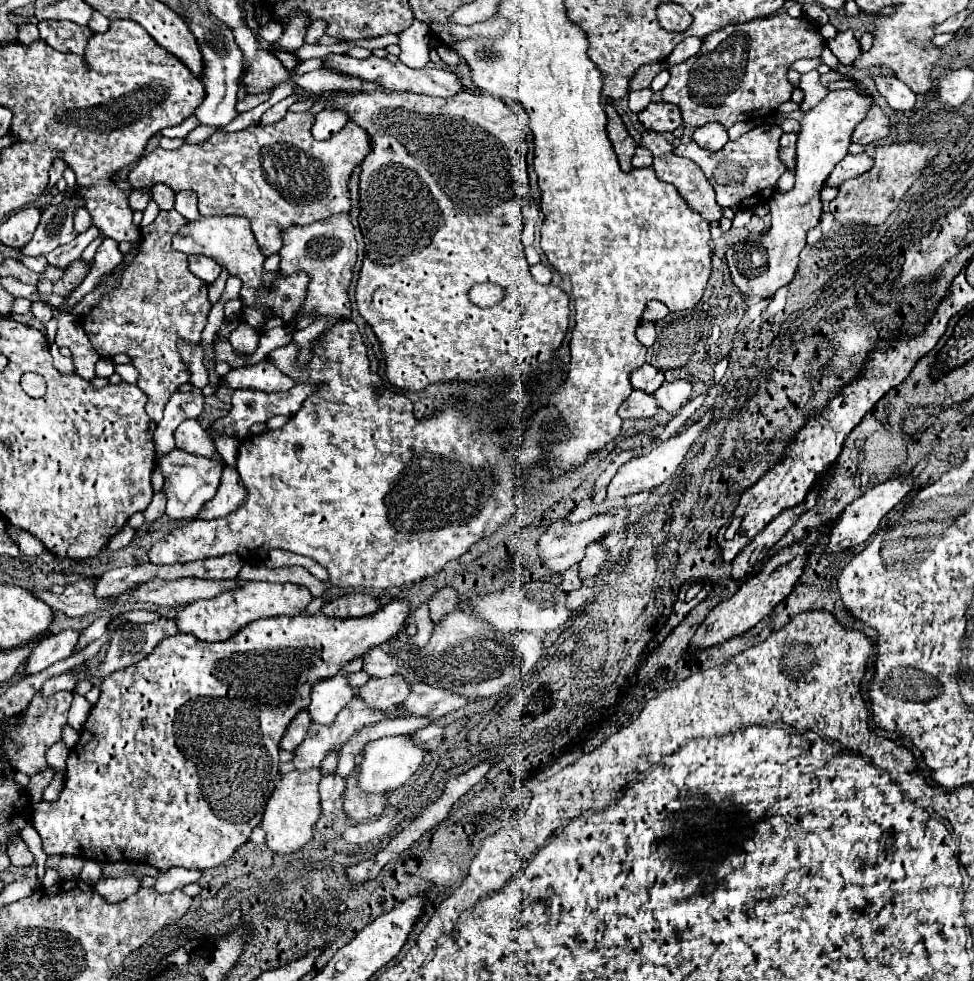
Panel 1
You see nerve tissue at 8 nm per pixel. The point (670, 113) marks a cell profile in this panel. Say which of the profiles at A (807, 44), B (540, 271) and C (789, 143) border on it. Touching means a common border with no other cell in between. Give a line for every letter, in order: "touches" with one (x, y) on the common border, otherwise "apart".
A: touches (677, 107)
B: apart
C: apart

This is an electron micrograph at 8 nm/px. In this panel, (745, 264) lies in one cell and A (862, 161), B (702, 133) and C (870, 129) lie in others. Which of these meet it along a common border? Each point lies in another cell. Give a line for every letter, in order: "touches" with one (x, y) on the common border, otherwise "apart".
A: touches (833, 169)
B: apart
C: touches (859, 122)

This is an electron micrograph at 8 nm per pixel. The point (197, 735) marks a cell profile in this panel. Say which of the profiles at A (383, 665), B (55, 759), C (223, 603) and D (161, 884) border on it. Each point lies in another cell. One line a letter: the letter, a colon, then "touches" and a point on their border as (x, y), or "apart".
A: touches (370, 649)
B: touches (66, 759)
C: touches (237, 630)
D: touches (181, 867)

